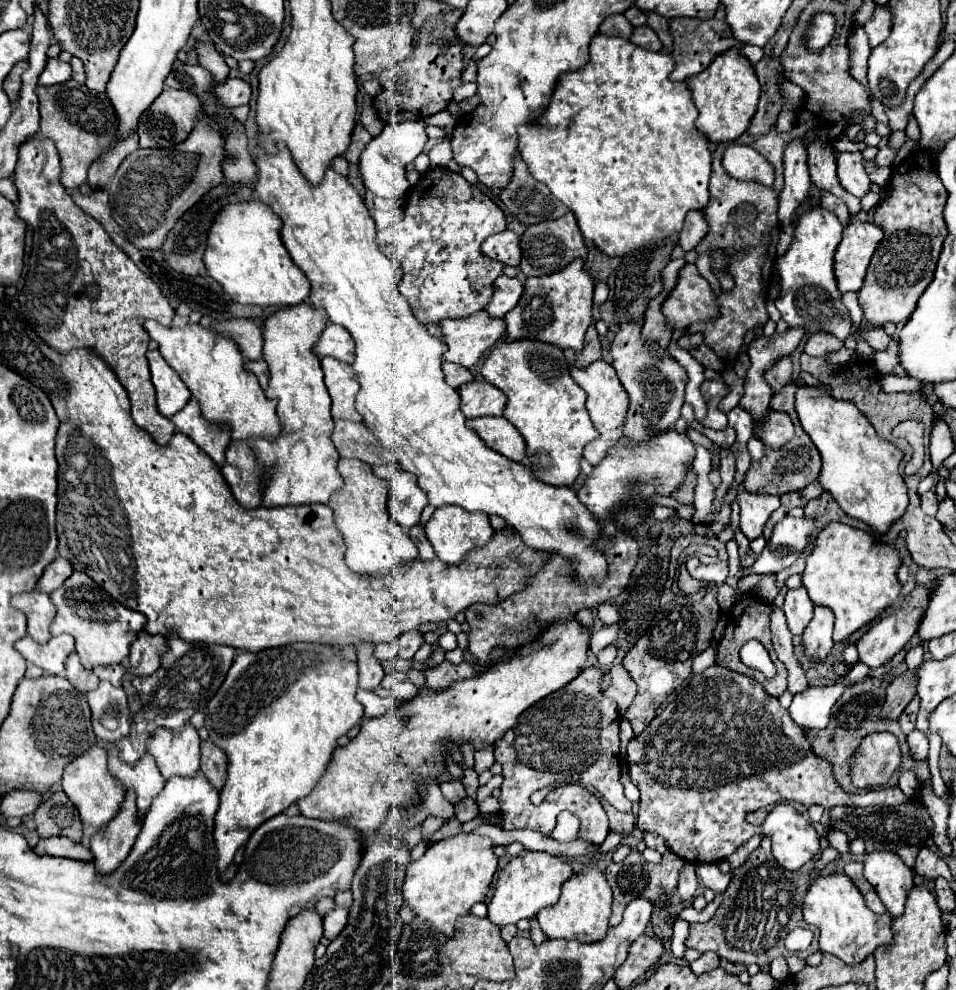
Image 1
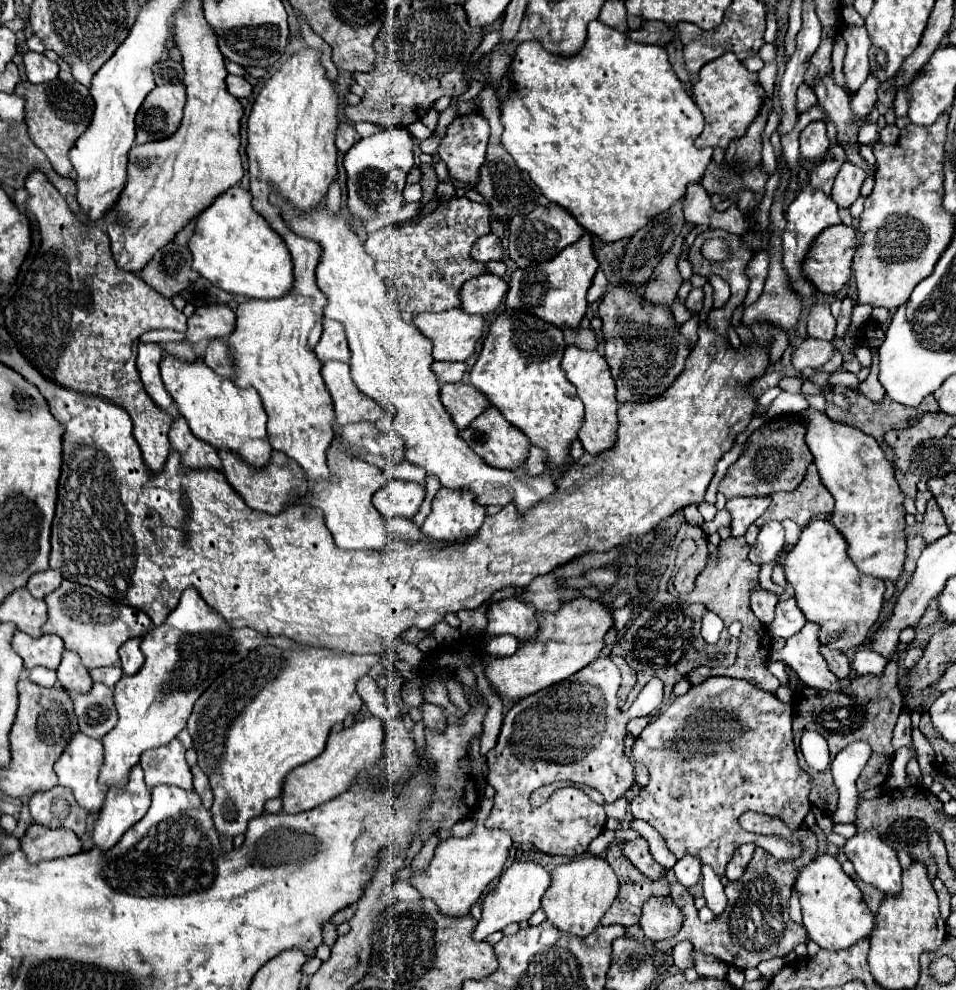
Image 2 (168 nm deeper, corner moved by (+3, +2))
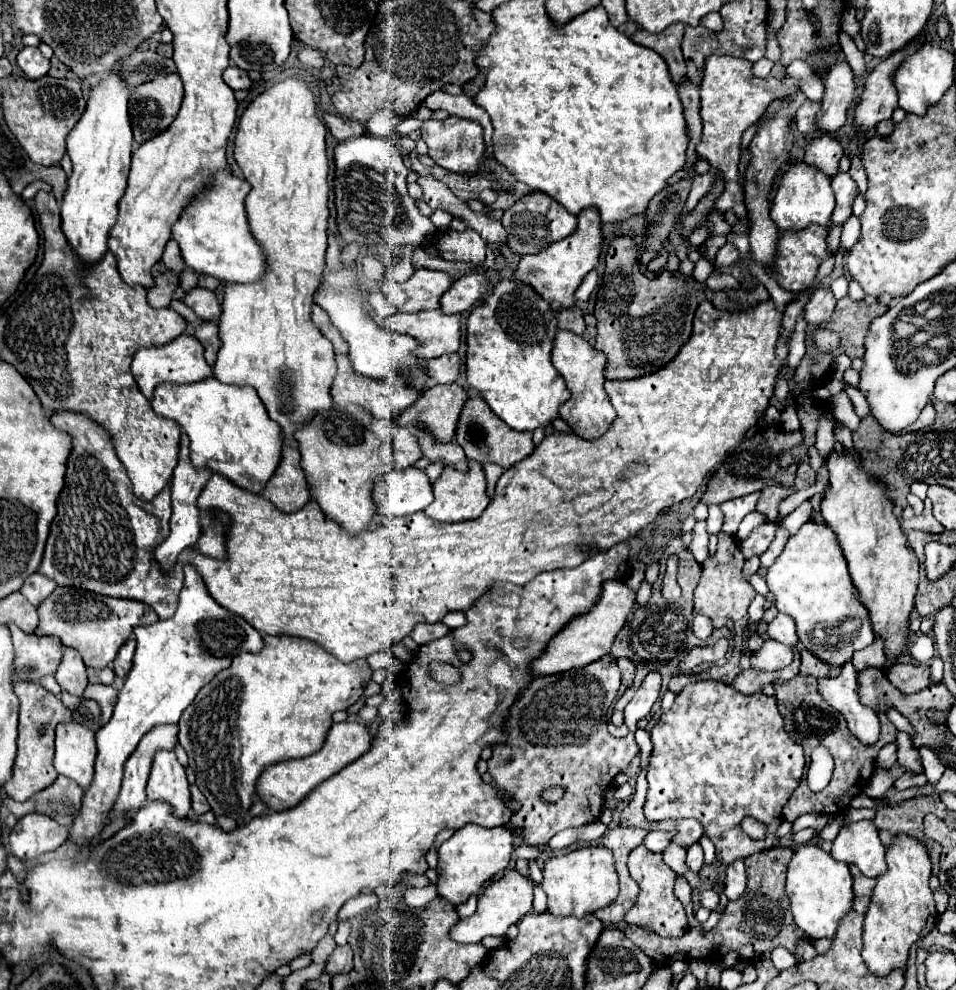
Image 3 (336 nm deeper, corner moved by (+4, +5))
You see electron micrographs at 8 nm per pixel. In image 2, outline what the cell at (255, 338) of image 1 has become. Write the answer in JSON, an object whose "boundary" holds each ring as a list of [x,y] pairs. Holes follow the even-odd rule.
{"boundary":[[[201,305],[189,317],[187,341],[211,341],[211,339],[229,339],[235,329],[235,313],[227,305]]]}

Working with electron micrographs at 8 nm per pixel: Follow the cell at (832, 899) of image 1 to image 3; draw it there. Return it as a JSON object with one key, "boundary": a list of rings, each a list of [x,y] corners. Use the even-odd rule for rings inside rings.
{"boundary":[[[800,846],[790,864],[786,876],[786,894],[790,898],[790,910],[794,922],[800,930],[804,930],[812,940],[818,938],[834,938],[840,926],[840,920],[852,912],[854,906],[854,890],[852,890],[852,874],[848,864],[830,858],[820,846]]]}

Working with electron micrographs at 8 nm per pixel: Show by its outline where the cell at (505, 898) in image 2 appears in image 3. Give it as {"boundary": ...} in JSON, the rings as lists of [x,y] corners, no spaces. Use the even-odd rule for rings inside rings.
{"boundary":[[[506,870],[504,876],[496,878],[486,886],[482,896],[478,898],[478,910],[470,918],[462,918],[452,930],[450,936],[458,942],[470,944],[470,942],[480,942],[484,936],[504,936],[508,926],[516,924],[520,918],[532,912],[532,892],[534,892],[534,882],[520,874],[518,870]]]}

